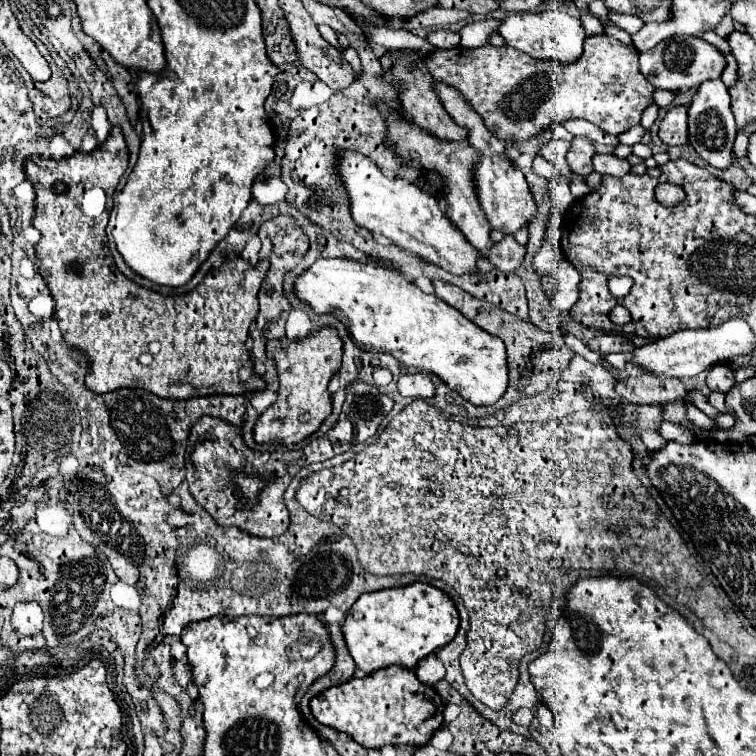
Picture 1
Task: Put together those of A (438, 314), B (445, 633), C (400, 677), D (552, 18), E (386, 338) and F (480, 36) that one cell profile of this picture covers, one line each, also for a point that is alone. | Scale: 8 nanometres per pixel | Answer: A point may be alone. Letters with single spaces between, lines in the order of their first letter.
A E
B
C
D
F

